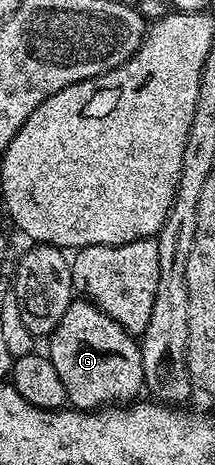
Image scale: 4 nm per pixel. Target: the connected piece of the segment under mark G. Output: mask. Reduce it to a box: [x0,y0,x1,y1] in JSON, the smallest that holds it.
[46,299,144,411]

